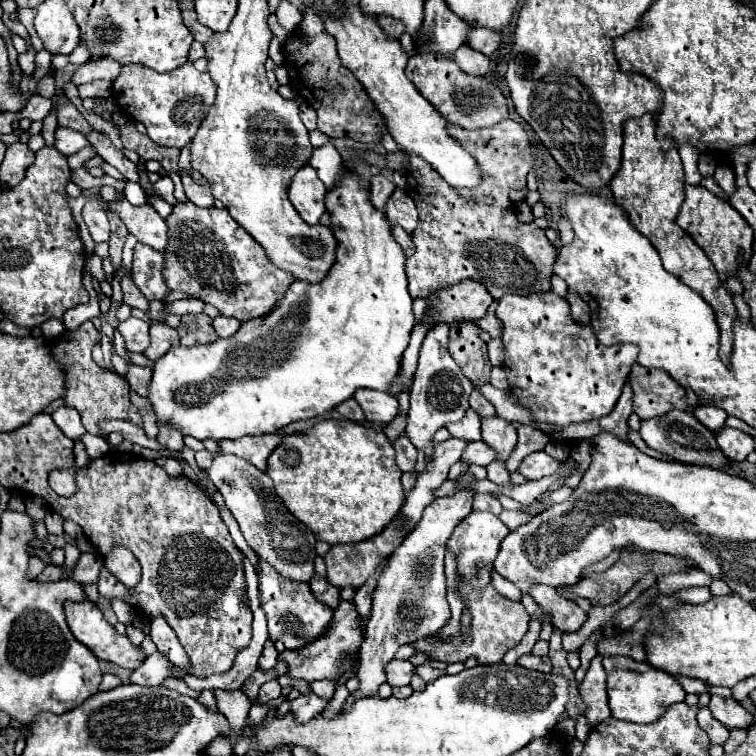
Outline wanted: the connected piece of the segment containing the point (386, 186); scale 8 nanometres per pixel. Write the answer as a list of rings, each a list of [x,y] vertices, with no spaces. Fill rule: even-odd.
[[[383,176],[371,178],[371,192],[369,192],[371,204],[373,204],[377,210],[385,212],[385,202],[387,202],[389,196],[393,194],[393,190],[395,190],[395,184],[389,182],[387,178],[383,178]]]

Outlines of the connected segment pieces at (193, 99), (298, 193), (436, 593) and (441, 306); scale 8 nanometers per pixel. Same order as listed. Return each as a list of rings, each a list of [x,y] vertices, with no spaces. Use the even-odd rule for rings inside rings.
[[[191,62],[165,74],[149,70],[147,66],[129,64],[121,68],[121,74],[113,82],[113,102],[131,118],[143,122],[149,138],[159,146],[183,148],[211,110],[215,88],[217,84],[211,82],[209,74],[199,72]]]
[[[307,164],[303,166],[291,182],[289,188],[289,198],[291,204],[299,210],[299,216],[307,222],[307,224],[317,224],[321,214],[325,212],[325,186],[321,184],[321,180],[317,178],[315,170]]]
[[[461,490],[455,496],[435,498],[427,508],[419,522],[419,526],[407,534],[401,546],[389,556],[389,564],[383,570],[375,594],[373,594],[373,610],[365,630],[365,642],[359,650],[359,688],[349,694],[343,704],[343,710],[349,710],[355,700],[377,696],[377,688],[387,682],[385,666],[393,660],[393,654],[405,644],[431,634],[437,634],[451,618],[451,610],[445,598],[445,572],[443,558],[445,546],[451,538],[455,526],[471,512],[473,492]]]
[[[465,280],[465,282],[459,282],[455,286],[443,288],[431,300],[433,302],[427,308],[427,314],[429,314],[429,310],[435,310],[435,322],[451,324],[451,322],[459,322],[459,320],[473,320],[473,322],[477,322],[479,318],[483,318],[487,308],[489,308],[489,304],[493,302],[493,296],[489,294],[489,290],[485,290],[485,286],[481,286],[481,282]]]

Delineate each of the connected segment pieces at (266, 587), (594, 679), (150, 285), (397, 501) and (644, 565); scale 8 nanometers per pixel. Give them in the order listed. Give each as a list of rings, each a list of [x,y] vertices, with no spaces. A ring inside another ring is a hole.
[[[259,558],[259,600],[261,600],[261,608],[267,614],[269,638],[273,642],[281,640],[285,648],[291,648],[291,650],[301,648],[311,640],[315,640],[317,636],[321,636],[333,616],[333,610],[329,610],[327,606],[321,606],[321,602],[313,598],[309,584],[285,582],[281,574],[277,574],[277,570],[273,570],[273,566],[269,566],[269,562],[265,562],[263,558]]]
[[[599,654],[591,660],[591,666],[585,674],[585,680],[579,686],[579,692],[585,704],[585,718],[589,720],[591,726],[597,726],[611,716],[605,692],[605,670]]]
[[[141,242],[135,246],[131,274],[135,286],[145,294],[145,298],[149,298],[149,302],[165,300],[165,296],[169,294],[169,288],[165,286],[165,278],[161,274],[163,266],[165,266],[165,256],[161,252]]]
[[[323,420],[313,428],[289,434],[273,450],[267,460],[267,472],[275,482],[275,492],[281,496],[293,516],[297,516],[317,540],[327,544],[355,544],[377,536],[389,522],[395,520],[403,502],[405,490],[401,470],[395,462],[395,450],[387,436],[351,420]]]
[[[623,550],[623,552],[621,552],[621,558],[619,558],[609,570],[605,570],[605,572],[601,572],[601,574],[591,574],[591,576],[587,576],[587,578],[581,578],[581,580],[575,584],[575,588],[573,588],[571,592],[565,592],[563,596],[565,596],[565,598],[583,596],[583,598],[587,598],[591,604],[607,606],[607,604],[617,602],[617,600],[619,600],[619,598],[621,598],[633,584],[637,584],[637,582],[645,576],[647,570],[655,572],[657,576],[661,576],[661,574],[681,572],[681,570],[687,570],[687,568],[689,568],[687,562],[681,562],[679,558],[669,556],[669,554],[657,554],[657,552],[651,552],[651,554],[647,554],[647,556],[641,556],[641,554],[637,554],[637,552]]]

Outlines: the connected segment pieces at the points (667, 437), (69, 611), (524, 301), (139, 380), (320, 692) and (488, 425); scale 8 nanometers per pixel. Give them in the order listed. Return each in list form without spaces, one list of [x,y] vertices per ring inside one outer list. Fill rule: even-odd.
[[[671,410],[669,414],[643,420],[639,434],[641,434],[641,438],[645,440],[645,444],[649,448],[653,448],[653,450],[677,460],[677,462],[683,462],[683,464],[709,466],[709,468],[719,468],[719,470],[723,466],[731,466],[733,464],[731,460],[725,458],[725,454],[717,446],[715,432],[711,432],[691,412],[685,412],[685,410]]]
[[[89,600],[85,602],[65,602],[65,614],[67,614],[67,624],[73,632],[73,636],[85,644],[97,658],[101,660],[109,660],[121,668],[127,668],[127,670],[135,670],[143,660],[143,652],[141,648],[135,650],[135,646],[131,646],[131,642],[127,640],[127,636],[119,636],[117,630],[105,620],[103,612]]]
[[[555,292],[529,294],[529,296],[505,294],[503,298],[499,298],[497,318],[503,324],[503,336],[501,336],[503,348],[505,348],[503,370],[507,374],[509,390],[515,394],[521,406],[525,406],[529,414],[533,414],[535,424],[549,424],[553,428],[563,430],[571,424],[599,420],[615,408],[623,390],[623,384],[631,372],[631,366],[635,364],[635,358],[639,352],[637,346],[599,344],[591,326],[575,322],[569,312],[569,302],[559,298]]]
[[[129,364],[125,378],[127,378],[133,392],[137,392],[139,396],[147,396],[147,384],[151,380],[151,368]]]
[[[331,680],[311,682],[311,690],[313,690],[319,698],[327,698],[327,700],[329,700],[329,696],[333,696],[333,692],[335,692],[335,682],[331,682]]]
[[[499,416],[485,418],[485,422],[481,422],[481,434],[483,434],[483,442],[497,452],[497,460],[505,464],[517,446],[515,424],[505,422]]]

